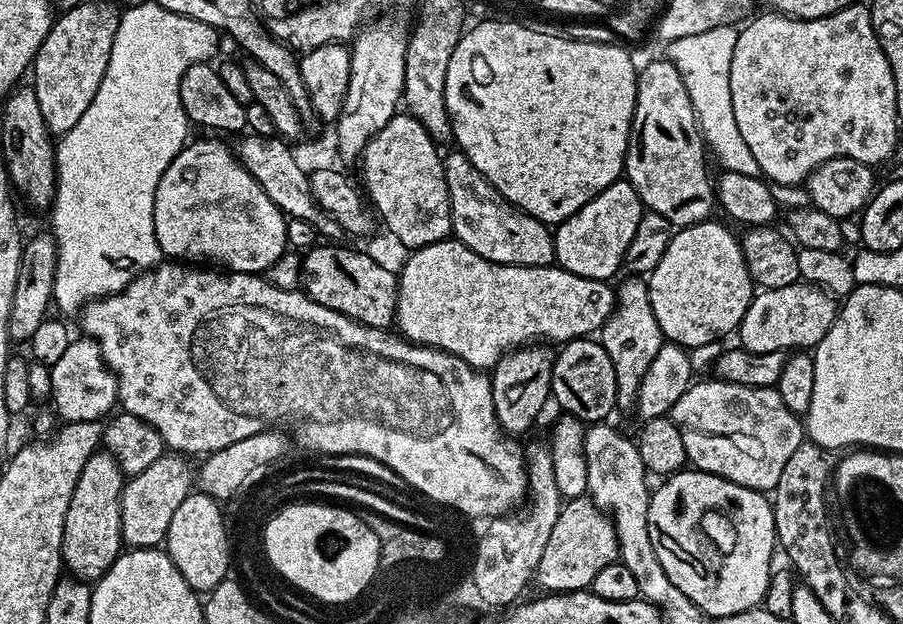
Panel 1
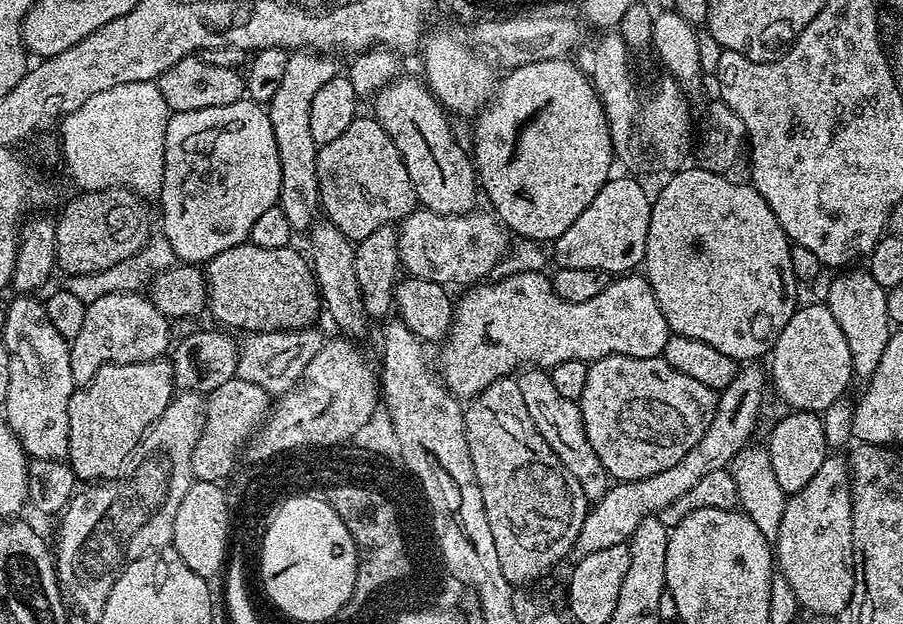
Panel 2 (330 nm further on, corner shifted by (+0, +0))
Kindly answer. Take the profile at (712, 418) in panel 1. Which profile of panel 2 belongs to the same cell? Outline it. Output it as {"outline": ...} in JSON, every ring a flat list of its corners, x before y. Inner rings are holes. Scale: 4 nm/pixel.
{"outline":[[607,356,588,364,586,390,578,403,598,462,613,481,623,482,650,478,686,458,714,418,717,395,710,386,678,374,660,356]]}

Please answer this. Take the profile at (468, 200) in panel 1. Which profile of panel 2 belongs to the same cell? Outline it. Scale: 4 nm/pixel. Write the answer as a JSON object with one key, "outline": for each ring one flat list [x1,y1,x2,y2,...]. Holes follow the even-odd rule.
{"outline":[[402,79,389,81,375,94,374,119,394,138,402,162,406,162,410,182,414,182,417,201,443,216,465,216,477,207,478,175,473,157,460,144,449,113,436,101,427,83]]}

